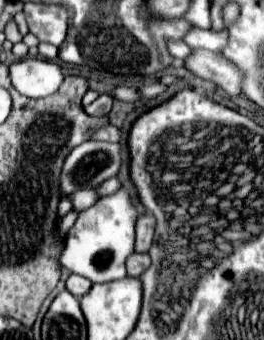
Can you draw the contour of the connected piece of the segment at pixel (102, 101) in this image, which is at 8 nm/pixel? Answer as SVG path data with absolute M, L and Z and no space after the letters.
M103 93L84 110L89 116L93 117L108 115L112 109L112 104L113 98L109 94Z

